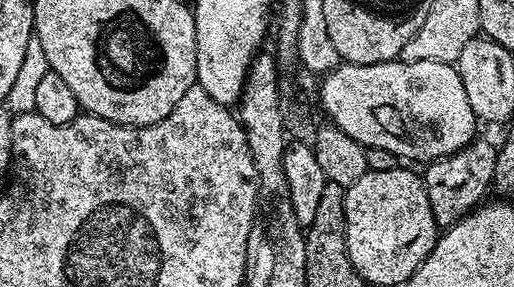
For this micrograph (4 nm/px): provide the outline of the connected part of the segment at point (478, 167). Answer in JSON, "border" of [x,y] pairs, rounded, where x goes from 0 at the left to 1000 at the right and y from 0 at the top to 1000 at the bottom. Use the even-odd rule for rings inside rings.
{"border":[[[926,484],[903,519],[875,533],[872,547],[854,547],[821,592],[823,648],[835,679],[835,721],[842,721],[842,763],[848,787],[875,791],[918,739],[957,655],[963,627],[963,540],[967,519],[947,491]]]}

